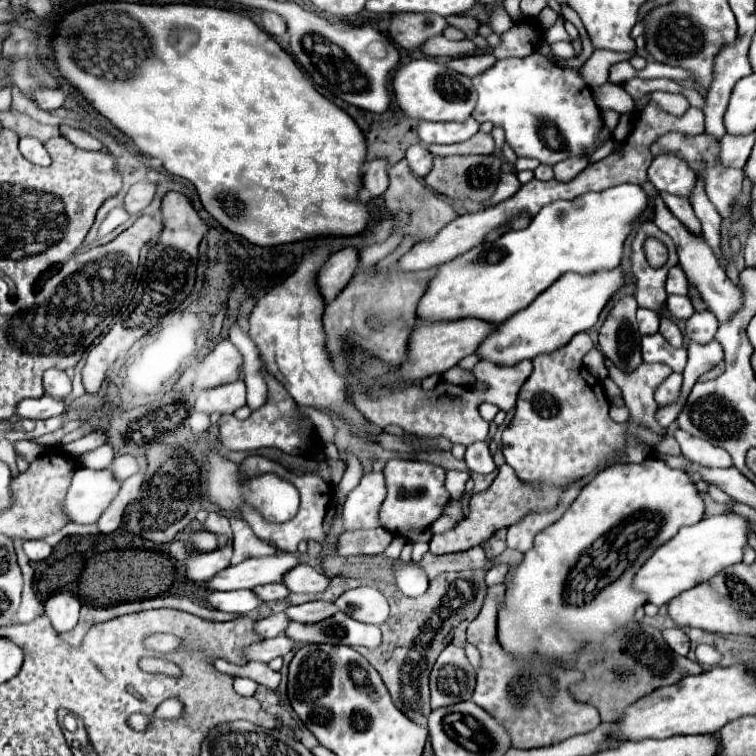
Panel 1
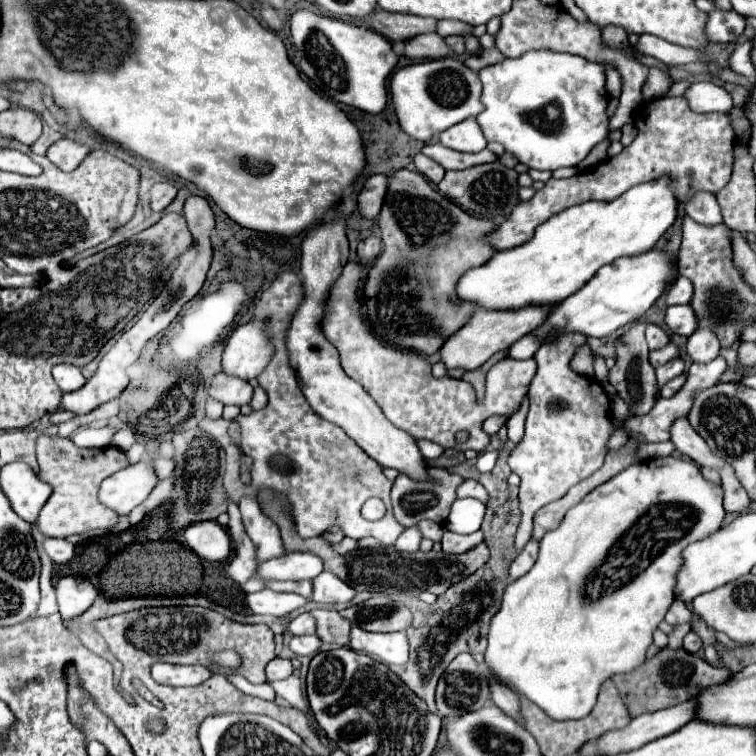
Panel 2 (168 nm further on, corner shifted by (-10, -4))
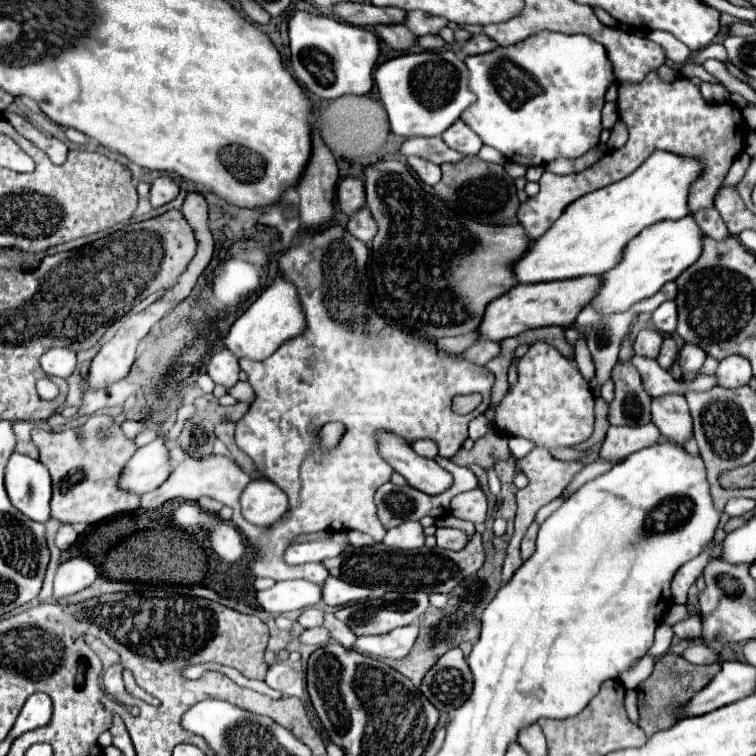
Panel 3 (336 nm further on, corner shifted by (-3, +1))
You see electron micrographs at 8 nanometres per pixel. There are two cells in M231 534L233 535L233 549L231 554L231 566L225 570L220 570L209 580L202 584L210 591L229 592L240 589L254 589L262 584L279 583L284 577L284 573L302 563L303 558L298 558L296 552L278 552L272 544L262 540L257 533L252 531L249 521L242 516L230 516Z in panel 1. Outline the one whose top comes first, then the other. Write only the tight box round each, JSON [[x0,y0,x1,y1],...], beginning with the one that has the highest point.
[[229,516,278,565],[202,552,302,592]]

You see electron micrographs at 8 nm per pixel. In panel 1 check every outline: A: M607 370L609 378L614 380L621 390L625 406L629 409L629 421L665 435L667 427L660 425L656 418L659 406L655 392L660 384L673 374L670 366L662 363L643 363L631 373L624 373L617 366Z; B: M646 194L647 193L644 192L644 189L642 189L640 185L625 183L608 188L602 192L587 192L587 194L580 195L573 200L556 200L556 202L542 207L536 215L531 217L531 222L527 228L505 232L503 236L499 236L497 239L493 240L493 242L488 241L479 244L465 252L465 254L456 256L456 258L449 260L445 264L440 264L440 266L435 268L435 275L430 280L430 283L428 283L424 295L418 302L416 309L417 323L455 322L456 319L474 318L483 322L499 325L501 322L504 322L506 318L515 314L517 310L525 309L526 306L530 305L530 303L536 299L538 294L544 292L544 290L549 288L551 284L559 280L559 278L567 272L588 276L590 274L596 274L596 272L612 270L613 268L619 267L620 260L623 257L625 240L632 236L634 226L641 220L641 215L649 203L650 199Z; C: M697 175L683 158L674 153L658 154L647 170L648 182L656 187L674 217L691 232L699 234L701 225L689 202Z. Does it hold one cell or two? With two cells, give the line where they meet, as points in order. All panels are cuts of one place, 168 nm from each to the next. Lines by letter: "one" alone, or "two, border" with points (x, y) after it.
A: one
B: one
C: two, border (659, 192), (676, 193), (680, 196), (688, 197)

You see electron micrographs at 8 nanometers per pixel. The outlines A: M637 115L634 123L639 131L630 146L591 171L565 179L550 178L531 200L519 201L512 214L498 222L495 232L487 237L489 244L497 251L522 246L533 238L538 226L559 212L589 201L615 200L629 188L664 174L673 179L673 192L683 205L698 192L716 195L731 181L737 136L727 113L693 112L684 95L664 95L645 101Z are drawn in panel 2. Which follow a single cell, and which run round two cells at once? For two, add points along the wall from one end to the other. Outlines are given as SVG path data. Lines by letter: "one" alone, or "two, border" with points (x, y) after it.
A: one

